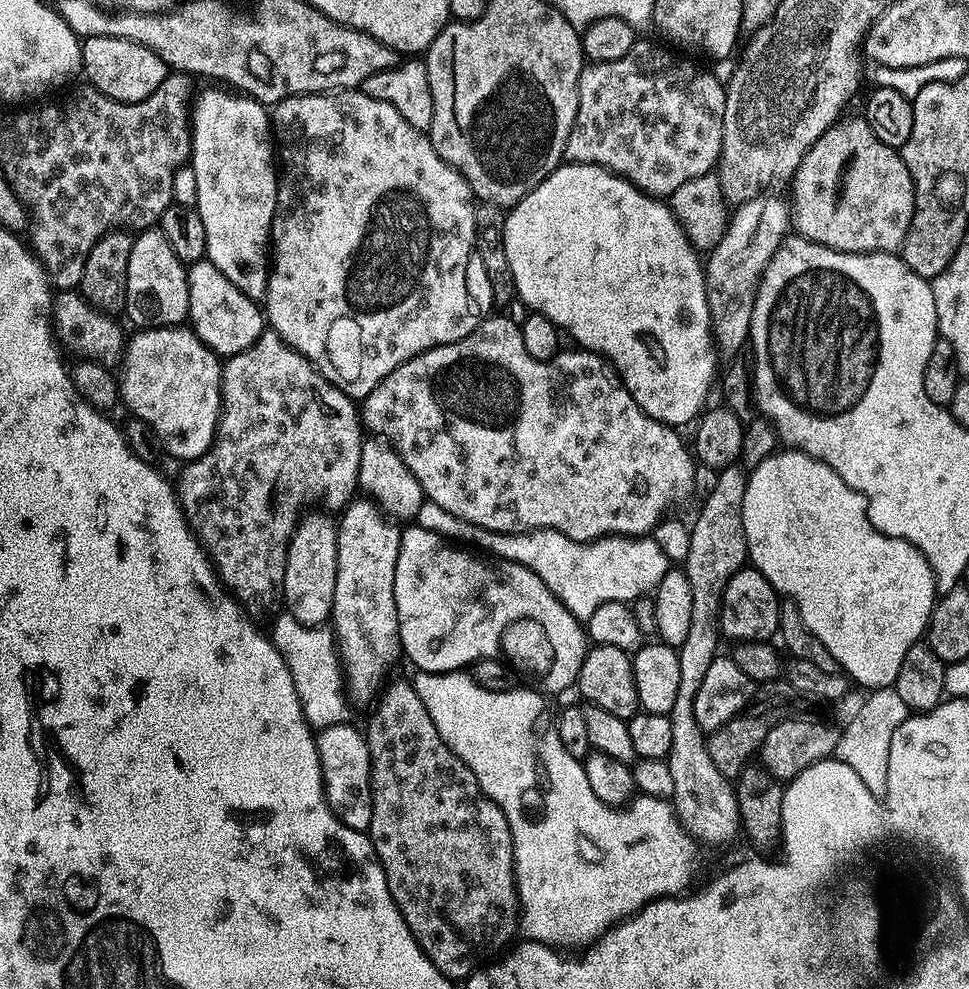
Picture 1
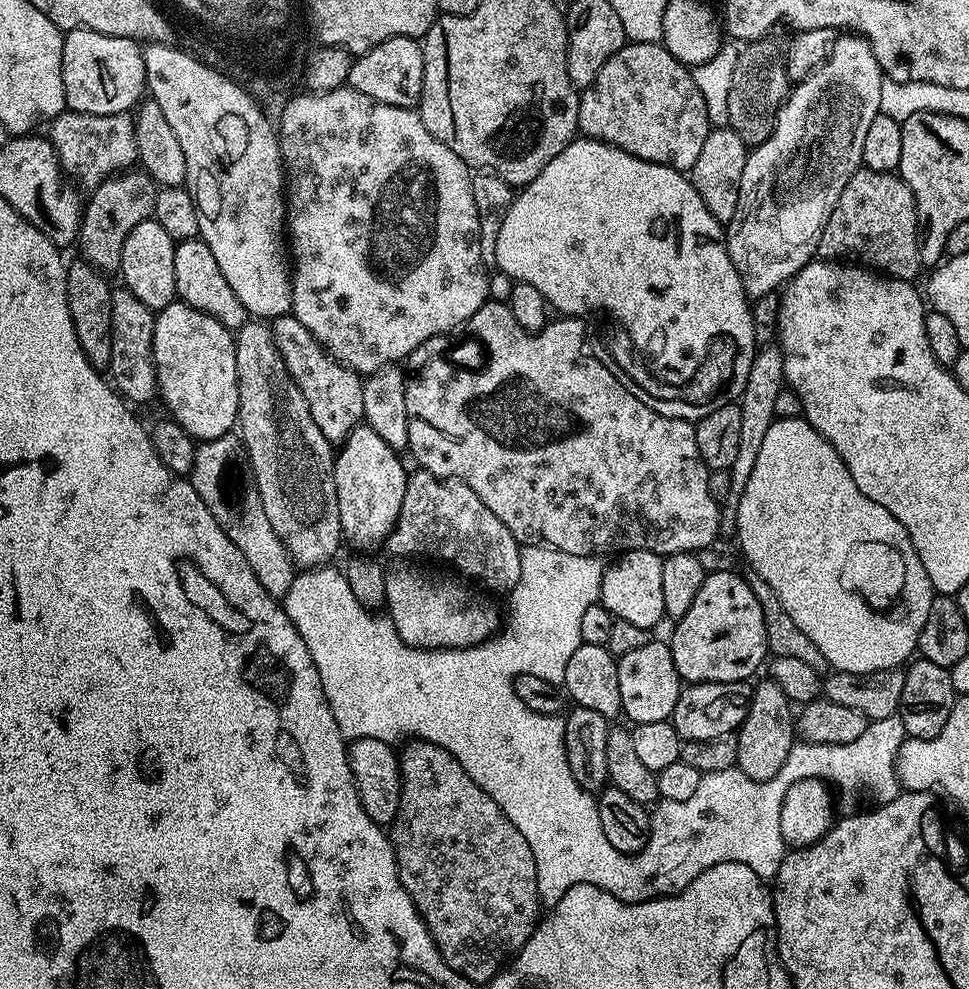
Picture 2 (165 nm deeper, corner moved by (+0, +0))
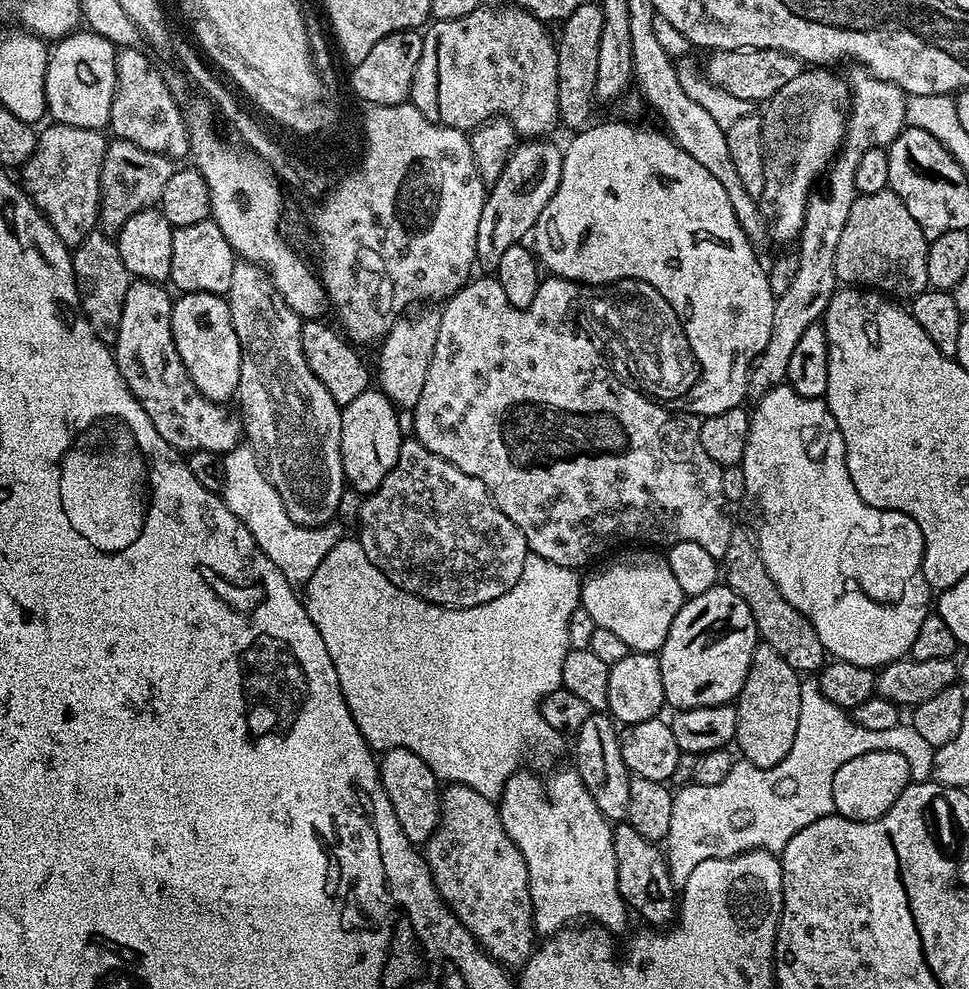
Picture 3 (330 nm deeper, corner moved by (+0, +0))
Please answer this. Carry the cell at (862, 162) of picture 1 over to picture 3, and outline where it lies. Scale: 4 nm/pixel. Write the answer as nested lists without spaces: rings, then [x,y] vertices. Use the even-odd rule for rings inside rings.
[[[890,190],[878,194],[857,195],[854,206],[850,206],[850,218],[842,229],[836,255],[836,279],[844,286],[863,286],[868,290],[879,290],[892,298],[911,298],[929,287],[926,278],[926,254],[930,241],[922,234],[922,226],[910,218],[910,210]]]

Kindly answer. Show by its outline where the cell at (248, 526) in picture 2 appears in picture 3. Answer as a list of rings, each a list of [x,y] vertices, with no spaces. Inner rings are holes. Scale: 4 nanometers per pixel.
[[[241,442],[229,452],[223,453],[224,462],[224,486],[222,499],[224,505],[236,515],[238,522],[254,534],[254,542],[286,574],[286,578],[292,581],[293,585],[303,586],[307,584],[310,574],[318,570],[318,562],[334,550],[336,543],[341,540],[341,533],[336,533],[335,523],[329,522],[320,528],[307,528],[290,518],[286,514],[286,506],[282,506],[282,498],[278,498],[278,490],[270,486],[266,474],[256,461],[256,455],[247,443]]]

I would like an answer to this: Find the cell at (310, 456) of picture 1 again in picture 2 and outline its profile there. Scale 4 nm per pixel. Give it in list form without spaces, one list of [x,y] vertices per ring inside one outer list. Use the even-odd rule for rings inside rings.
[[[289,314],[275,317],[270,327],[278,350],[284,356],[286,370],[290,370],[298,390],[306,394],[306,402],[310,406],[314,422],[318,422],[318,430],[326,434],[331,444],[339,445],[364,419],[364,385],[360,373],[353,372],[328,355],[328,351],[317,342],[314,334],[310,334],[310,330],[306,330],[306,326],[302,326],[302,322],[298,322],[296,316]]]

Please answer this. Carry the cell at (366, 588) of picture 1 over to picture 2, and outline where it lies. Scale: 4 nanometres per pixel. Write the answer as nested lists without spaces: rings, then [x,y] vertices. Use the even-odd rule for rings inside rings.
[[[359,423],[356,429],[339,445],[335,453],[336,465],[334,466],[334,490],[338,490],[338,518],[343,539],[353,544],[353,549],[368,554],[385,543],[392,527],[396,524],[398,510],[402,510],[402,498],[406,498],[406,486],[410,475],[409,469],[404,469],[404,464],[399,460],[397,449],[386,446],[379,434],[366,423]]]

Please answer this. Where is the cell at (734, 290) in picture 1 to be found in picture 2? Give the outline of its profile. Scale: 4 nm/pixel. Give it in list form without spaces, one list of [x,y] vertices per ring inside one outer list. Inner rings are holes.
[[[855,34],[837,35],[830,45],[830,51],[825,60],[816,68],[813,68],[789,91],[788,97],[784,99],[784,103],[776,112],[770,135],[749,151],[746,166],[742,166],[742,182],[738,190],[738,210],[734,210],[734,218],[726,225],[728,253],[742,278],[744,289],[748,292],[749,297],[755,298],[762,294],[776,292],[781,286],[787,285],[788,281],[796,273],[802,271],[807,264],[812,263],[817,255],[822,230],[826,230],[826,222],[832,211],[838,206],[838,198],[842,194],[842,190],[846,190],[846,182],[850,182],[850,178],[862,167],[862,146],[866,139],[866,130],[869,128],[870,122],[874,122],[874,118],[881,115],[880,99],[882,98],[882,82],[884,79],[878,58],[874,58],[872,47],[868,45],[863,36]]]

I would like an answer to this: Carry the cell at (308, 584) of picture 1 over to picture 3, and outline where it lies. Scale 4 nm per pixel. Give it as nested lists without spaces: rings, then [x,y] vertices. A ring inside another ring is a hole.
[[[238,262],[234,266],[234,278],[230,278],[230,290],[226,294],[226,299],[230,306],[230,318],[234,322],[234,334],[238,334],[238,346],[242,354],[238,401],[240,400],[241,406],[244,407],[244,412],[242,411],[242,432],[246,437],[246,443],[252,449],[252,453],[256,455],[258,466],[262,470],[262,474],[266,474],[270,486],[274,486],[278,490],[278,498],[282,498],[282,506],[286,506],[286,514],[290,514],[290,518],[302,526],[320,528],[336,516],[338,502],[346,487],[344,471],[342,470],[342,454],[340,453],[342,446],[341,405],[336,404],[334,398],[330,398],[330,390],[326,390],[326,386],[322,386],[322,382],[318,382],[318,378],[310,370],[310,366],[306,362],[306,354],[302,350],[301,318],[298,314],[294,314],[292,308],[286,306],[282,294],[278,294],[274,282],[268,277],[264,269],[258,267],[257,264]]]

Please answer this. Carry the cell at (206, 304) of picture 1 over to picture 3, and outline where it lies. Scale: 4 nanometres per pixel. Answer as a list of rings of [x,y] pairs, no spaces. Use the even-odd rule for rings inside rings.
[[[209,218],[194,222],[194,226],[173,228],[170,242],[170,284],[173,289],[180,288],[176,290],[181,293],[209,292],[224,296],[230,290],[230,278],[234,278],[237,263],[236,251],[230,242],[226,242],[226,234],[218,230],[215,220]]]

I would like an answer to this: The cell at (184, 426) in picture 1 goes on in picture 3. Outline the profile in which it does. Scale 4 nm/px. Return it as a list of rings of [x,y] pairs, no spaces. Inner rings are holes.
[[[185,292],[175,297],[172,305],[172,333],[174,346],[182,366],[190,374],[194,386],[208,400],[228,402],[237,395],[240,387],[242,354],[238,346],[238,334],[234,334],[234,322],[230,318],[230,306],[224,296],[209,292]]]

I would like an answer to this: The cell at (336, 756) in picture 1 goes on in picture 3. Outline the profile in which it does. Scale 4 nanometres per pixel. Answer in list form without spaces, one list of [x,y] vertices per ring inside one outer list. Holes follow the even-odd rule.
[[[405,748],[387,749],[379,757],[380,781],[386,790],[386,798],[390,798],[390,806],[394,806],[394,814],[410,842],[417,846],[428,843],[432,837],[436,823],[440,820],[440,798],[442,795],[441,785],[436,775],[414,754]]]

